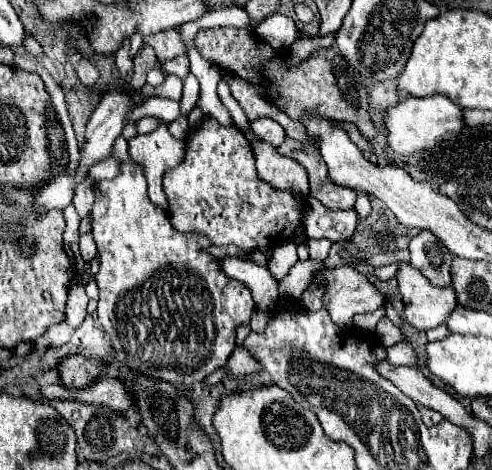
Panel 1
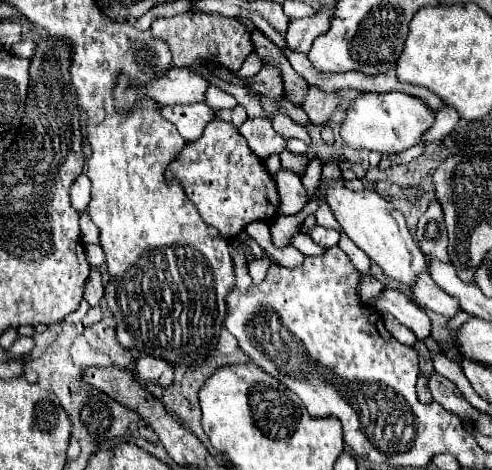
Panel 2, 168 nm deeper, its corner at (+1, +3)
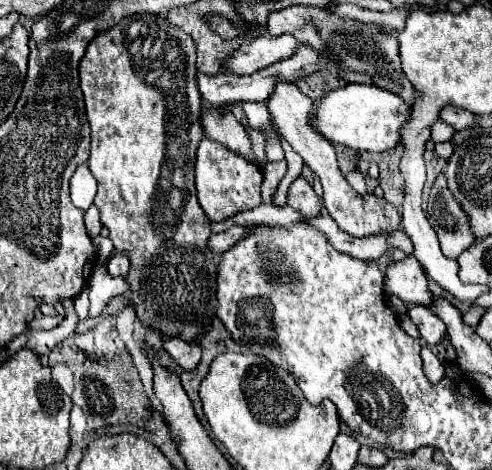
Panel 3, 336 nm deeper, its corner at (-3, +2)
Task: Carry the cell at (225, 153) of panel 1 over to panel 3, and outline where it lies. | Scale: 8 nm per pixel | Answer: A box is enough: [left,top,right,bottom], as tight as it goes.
[195,138,263,222]

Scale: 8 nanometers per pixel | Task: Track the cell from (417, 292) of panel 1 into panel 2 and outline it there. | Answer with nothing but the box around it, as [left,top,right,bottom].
[325,181,427,285]

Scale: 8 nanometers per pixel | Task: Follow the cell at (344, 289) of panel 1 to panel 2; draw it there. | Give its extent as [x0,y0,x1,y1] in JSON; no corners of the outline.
[373,289,431,341]

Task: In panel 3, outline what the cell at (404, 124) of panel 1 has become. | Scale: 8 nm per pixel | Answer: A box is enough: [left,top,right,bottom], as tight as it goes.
[313,84,411,152]

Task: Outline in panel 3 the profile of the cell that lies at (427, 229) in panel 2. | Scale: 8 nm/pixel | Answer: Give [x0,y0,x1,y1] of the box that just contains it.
[425,174,475,260]

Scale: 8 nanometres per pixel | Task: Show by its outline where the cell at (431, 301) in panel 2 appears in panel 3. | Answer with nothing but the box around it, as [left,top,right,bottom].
[385,256,433,306]

